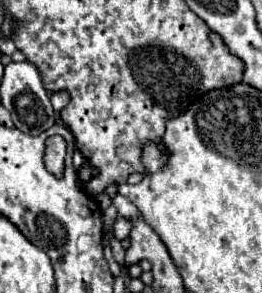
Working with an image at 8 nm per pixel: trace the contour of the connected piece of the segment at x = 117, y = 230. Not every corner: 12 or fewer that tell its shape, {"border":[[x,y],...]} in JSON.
{"border":[[117,218],[111,232],[117,240],[129,236],[131,224],[125,218]]}

